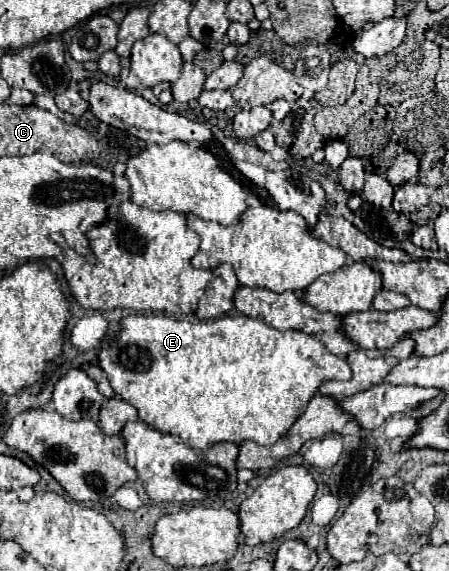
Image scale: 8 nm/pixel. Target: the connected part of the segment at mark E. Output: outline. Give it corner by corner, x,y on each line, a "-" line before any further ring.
240,313
226,315
226,317
220,317
214,321
198,321
198,323
170,319
166,315
128,315
120,321
120,325
122,325
122,331
118,335
118,341
108,345
106,349
102,349
98,355
100,367
108,375
108,381
112,385
114,393
138,409
140,421
144,421
146,425
150,425
152,429
156,429
160,433
178,435
184,443
188,443
190,447
194,447
198,451
208,451
208,447
222,443
222,441
230,441
236,445
240,445
242,441
256,441
264,447
272,447
272,443
276,443
276,439
280,439
280,435
284,435
284,431
288,431
288,427
292,427
292,423
296,421
296,415
300,415
300,411
304,411
304,407
308,405
308,399
312,399
312,395
318,393
318,389
324,381
330,381
330,379
344,381
344,379
352,377
348,361
332,355
316,337
306,335
302,331
278,331
274,327
268,327
268,323
264,323
262,319
246,317

